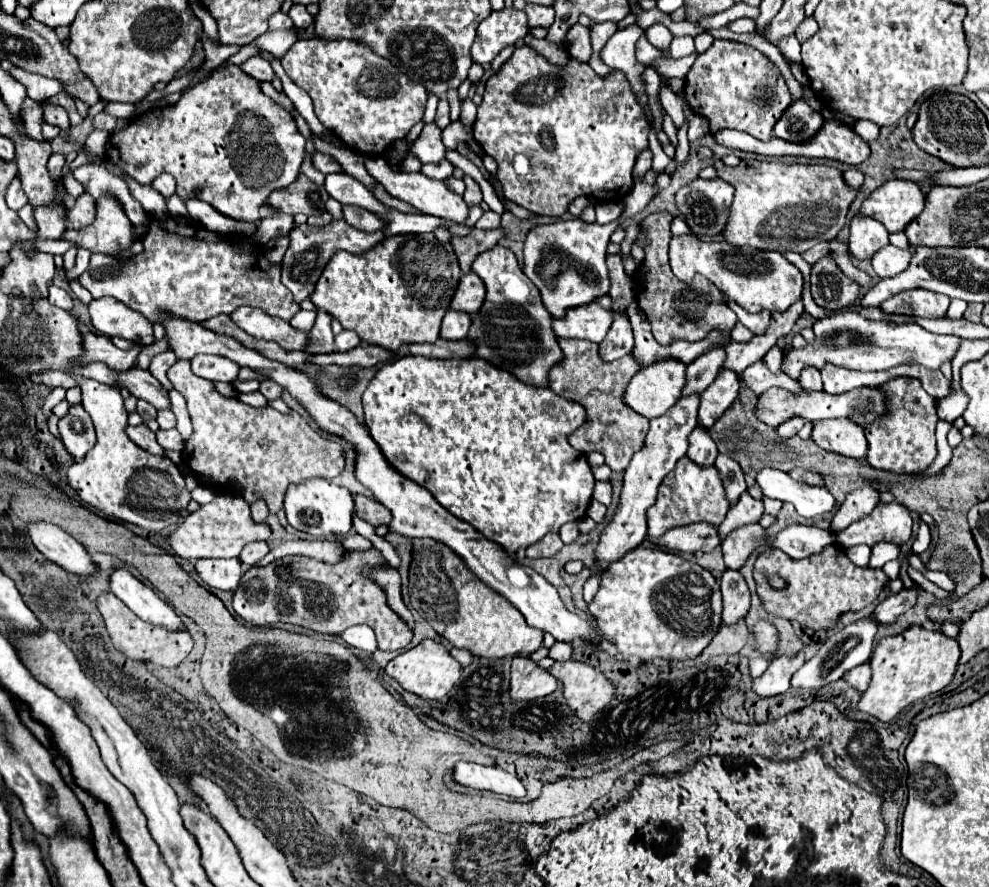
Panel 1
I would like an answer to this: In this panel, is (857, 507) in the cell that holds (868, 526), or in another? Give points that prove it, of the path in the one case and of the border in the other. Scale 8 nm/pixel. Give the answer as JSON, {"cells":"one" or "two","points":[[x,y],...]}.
{"cells":"two","points":[[835,534],[839,534],[844,528],[849,527],[851,523],[870,515],[880,502]]}

